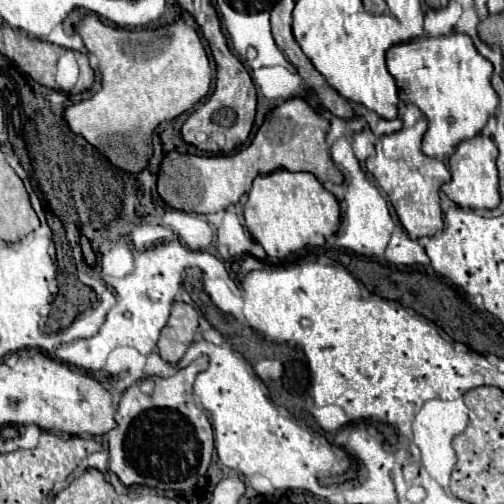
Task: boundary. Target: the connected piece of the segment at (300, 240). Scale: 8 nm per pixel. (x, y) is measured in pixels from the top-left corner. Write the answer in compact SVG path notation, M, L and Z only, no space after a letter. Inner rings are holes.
M280 169L268 177L258 177L254 181L254 187L244 205L244 219L250 235L264 247L268 257L282 259L298 249L324 245L326 237L332 235L340 225L340 207L336 197L330 191L326 191L312 173L292 173L292 171Z

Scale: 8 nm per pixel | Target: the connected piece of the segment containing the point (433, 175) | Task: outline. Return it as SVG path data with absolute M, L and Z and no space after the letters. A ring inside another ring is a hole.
M422 117L410 129L400 129L392 135L380 137L376 145L376 157L366 159L366 169L376 177L378 187L392 203L402 227L412 239L432 237L442 231L442 209L440 209L440 187L450 179L450 171L440 159L432 159L422 153L422 137L428 129L428 119Z

